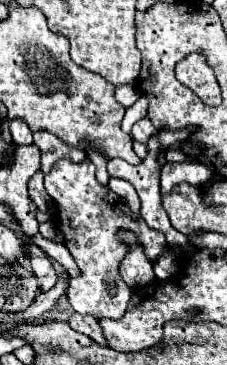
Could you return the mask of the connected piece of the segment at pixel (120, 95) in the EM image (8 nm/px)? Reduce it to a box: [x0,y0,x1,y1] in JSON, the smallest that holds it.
[115,84,140,107]

